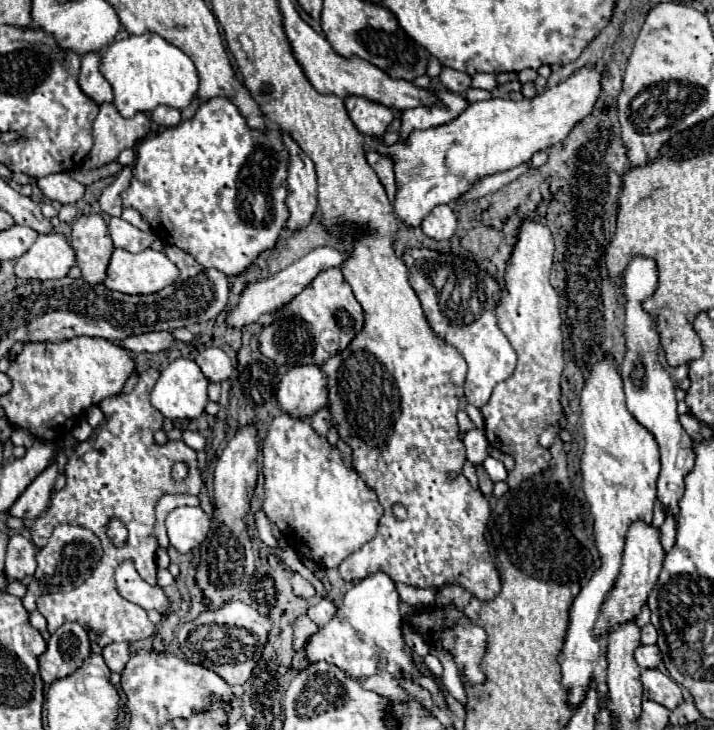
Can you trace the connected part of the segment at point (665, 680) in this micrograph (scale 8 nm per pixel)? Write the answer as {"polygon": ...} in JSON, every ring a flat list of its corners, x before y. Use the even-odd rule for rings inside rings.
{"polygon":[[645,669,641,673,641,685,645,699,653,699,655,703,661,703,671,711,683,703,679,685,671,677,663,675,659,669]]}

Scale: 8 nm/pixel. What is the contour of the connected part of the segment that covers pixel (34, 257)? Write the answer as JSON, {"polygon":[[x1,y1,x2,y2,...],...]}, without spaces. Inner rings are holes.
{"polygon":[[63,233,39,235,33,247,17,259,15,275,21,279,61,279,75,265,75,249]]}

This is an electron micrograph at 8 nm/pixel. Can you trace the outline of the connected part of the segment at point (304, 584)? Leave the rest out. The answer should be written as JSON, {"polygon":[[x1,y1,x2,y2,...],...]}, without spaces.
{"polygon":[[293,573,291,583,293,583,293,593,295,593,297,597,313,599,313,597,317,595,317,593,315,593,315,589,313,589,313,585,311,585,307,579,303,579,299,573]]}

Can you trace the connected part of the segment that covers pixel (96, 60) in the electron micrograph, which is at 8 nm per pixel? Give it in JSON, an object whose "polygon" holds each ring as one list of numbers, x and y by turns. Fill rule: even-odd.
{"polygon":[[93,51,93,55,83,55,79,85,85,95,89,95,91,99,95,99,95,103,101,105,113,99,113,89,109,87,109,81,101,75,99,63,101,63,99,51]]}

